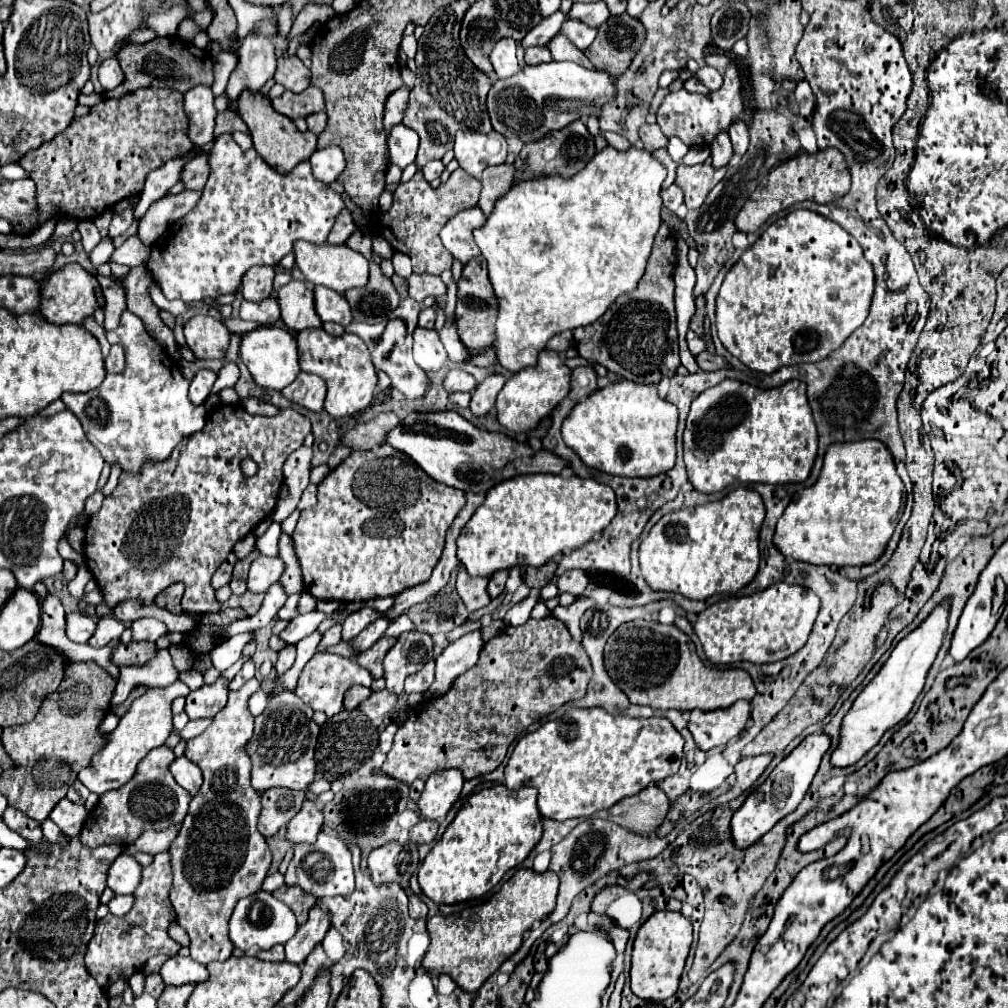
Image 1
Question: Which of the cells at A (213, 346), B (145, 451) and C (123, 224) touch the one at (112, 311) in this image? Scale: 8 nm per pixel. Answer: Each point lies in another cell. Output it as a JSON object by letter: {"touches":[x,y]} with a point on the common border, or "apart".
{"A":"apart","B":{"touches":[119,321]},"C":"apart"}

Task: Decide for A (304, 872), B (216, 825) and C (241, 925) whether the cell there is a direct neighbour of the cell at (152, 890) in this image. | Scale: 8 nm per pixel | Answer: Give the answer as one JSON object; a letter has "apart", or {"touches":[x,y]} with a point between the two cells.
{"A":"apart","B":{"touches":[171,886]},"C":"apart"}

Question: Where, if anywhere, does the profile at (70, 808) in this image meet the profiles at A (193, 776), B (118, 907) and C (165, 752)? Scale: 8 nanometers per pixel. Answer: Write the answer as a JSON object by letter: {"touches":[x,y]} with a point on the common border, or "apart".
{"A":"apart","B":"apart","C":{"touches":[84,822]}}

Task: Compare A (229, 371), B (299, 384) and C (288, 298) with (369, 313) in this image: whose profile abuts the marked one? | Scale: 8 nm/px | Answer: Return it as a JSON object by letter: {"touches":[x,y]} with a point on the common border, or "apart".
{"A":"apart","B":"apart","C":"apart"}

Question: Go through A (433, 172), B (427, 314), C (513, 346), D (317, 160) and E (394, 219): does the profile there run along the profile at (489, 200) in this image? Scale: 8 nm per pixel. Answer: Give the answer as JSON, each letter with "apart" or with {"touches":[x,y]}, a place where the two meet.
{"A":"apart","B":"apart","C":{"touches":[498,198]},"D":"apart","E":{"touches":[480,190]}}

